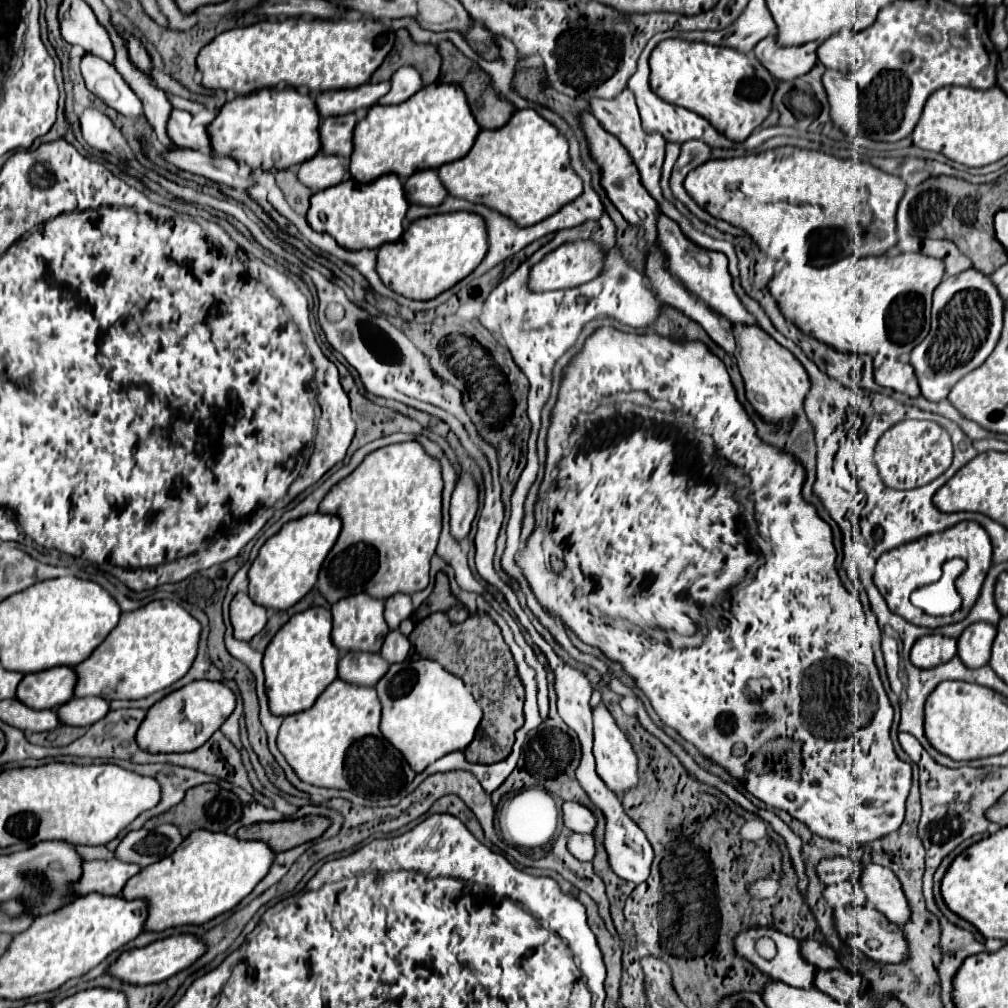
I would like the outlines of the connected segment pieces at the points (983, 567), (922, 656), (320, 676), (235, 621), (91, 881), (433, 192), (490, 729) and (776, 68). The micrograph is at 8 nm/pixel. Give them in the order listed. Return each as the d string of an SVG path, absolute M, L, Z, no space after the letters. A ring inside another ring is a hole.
M959 522L959 524L955 524L955 526L951 526L951 528L943 530L943 532L923 536L919 540L913 540L909 544L903 544L899 548L893 548L893 550L885 552L877 560L873 580L875 580L875 584L879 588L879 592L883 594L883 598L887 600L887 606L895 614L903 616L905 620L909 620L911 624L917 624L917 626L939 628L939 626L945 626L945 624L961 622L961 618L973 608L973 604L979 598L981 586L985 582L985 574L989 572L991 556L993 556L993 548L991 548L991 542L989 542L989 534L985 534L985 528L981 524L977 524L977 522ZM949 558L963 558L967 562L965 574L957 580L959 590L961 590L963 600L965 600L965 610L961 608L959 612L955 612L953 616L947 616L947 618L933 618L933 616L927 616L923 610L915 608L911 604L909 596L919 586L925 586L925 584L929 584L929 580L941 576L941 564L945 560L949 560Z
M929 634L915 642L911 650L911 662L917 668L935 668L949 662L957 654L957 640L941 634Z
M315 606L291 616L269 642L263 654L263 668L269 708L275 716L289 716L309 710L319 694L337 678L339 650L331 640L331 624L331 612L323 606Z
M237 592L231 602L231 624L233 634L239 640L251 640L267 624L267 610L257 606L247 592Z
M119 858L85 862L85 870L83 870L81 880L75 886L77 888L75 892L79 896L85 896L89 892L115 896L115 894L121 894L125 888L125 882L139 872L141 872L141 866L121 862Z
M419 170L405 182L405 194L411 204L439 206L449 194L435 170Z
M435 612L425 620L419 620L415 630L409 634L411 646L423 658L439 662L451 674L463 678L465 686L473 692L475 700L483 706L483 720L473 742L465 748L465 758L477 764L489 764L505 760L511 754L515 732L523 726L523 704L525 688L517 674L517 664L509 646L503 640L501 628L485 612L469 616L463 624L453 624L447 614Z
M771 34L755 46L755 56L775 78L793 80L807 74L815 66L817 46L817 42L807 42L801 46L779 46L777 38Z

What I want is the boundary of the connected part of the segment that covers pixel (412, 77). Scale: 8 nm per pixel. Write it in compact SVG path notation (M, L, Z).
M403 66L393 74L391 90L389 94L385 94L385 98L381 98L381 104L401 104L421 88L423 82L417 70L413 70L413 66Z

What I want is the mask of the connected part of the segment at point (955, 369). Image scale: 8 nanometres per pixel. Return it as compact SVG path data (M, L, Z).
M969 268L953 278L943 278L933 294L931 332L913 348L911 366L915 368L921 394L931 402L941 402L949 396L949 390L969 372L979 368L1001 338L1005 304L989 282L989 276Z

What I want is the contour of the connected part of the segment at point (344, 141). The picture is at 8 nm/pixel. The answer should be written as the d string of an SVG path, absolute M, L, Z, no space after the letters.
M355 114L333 116L321 122L321 148L329 154L349 158L353 152L353 130L359 118Z

